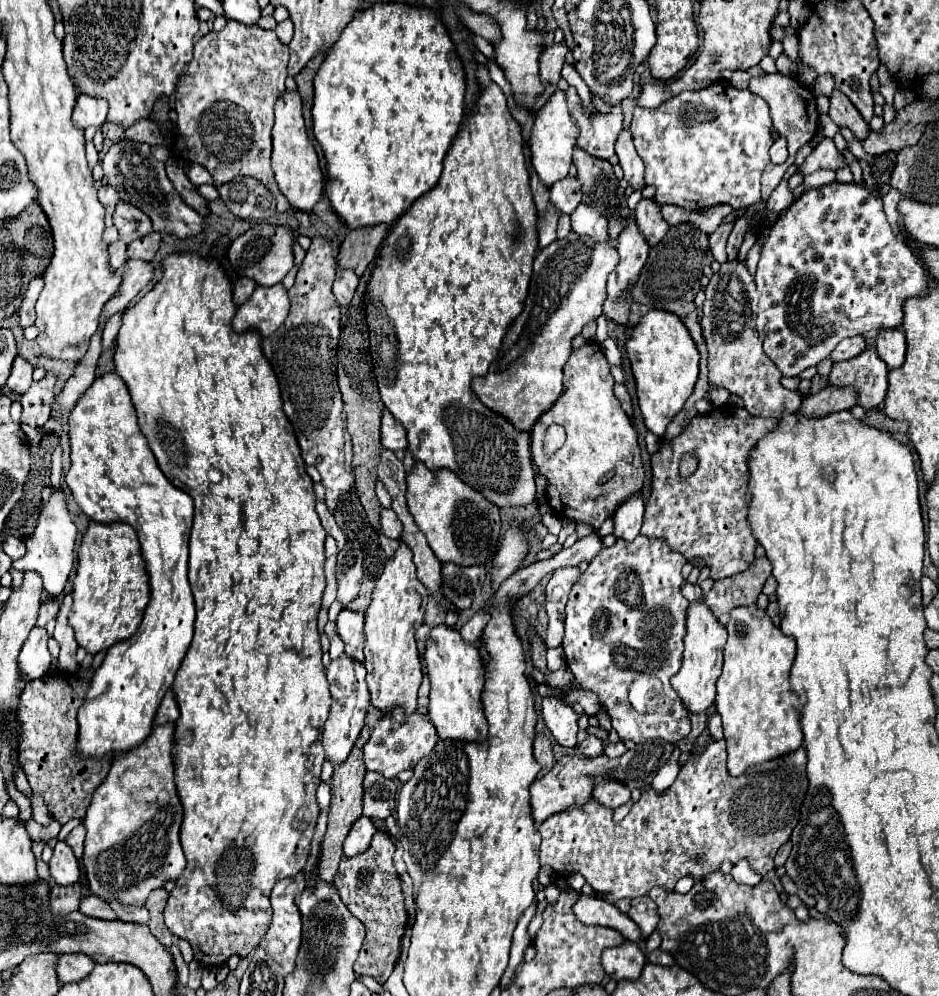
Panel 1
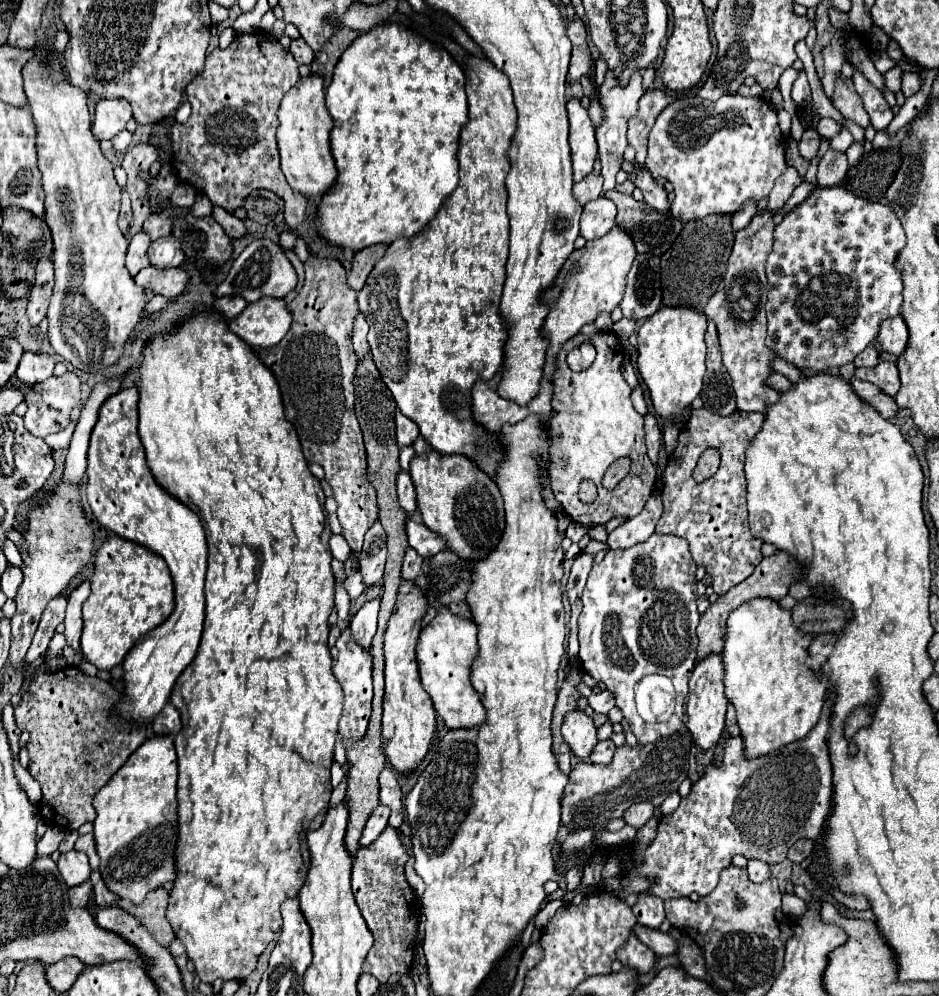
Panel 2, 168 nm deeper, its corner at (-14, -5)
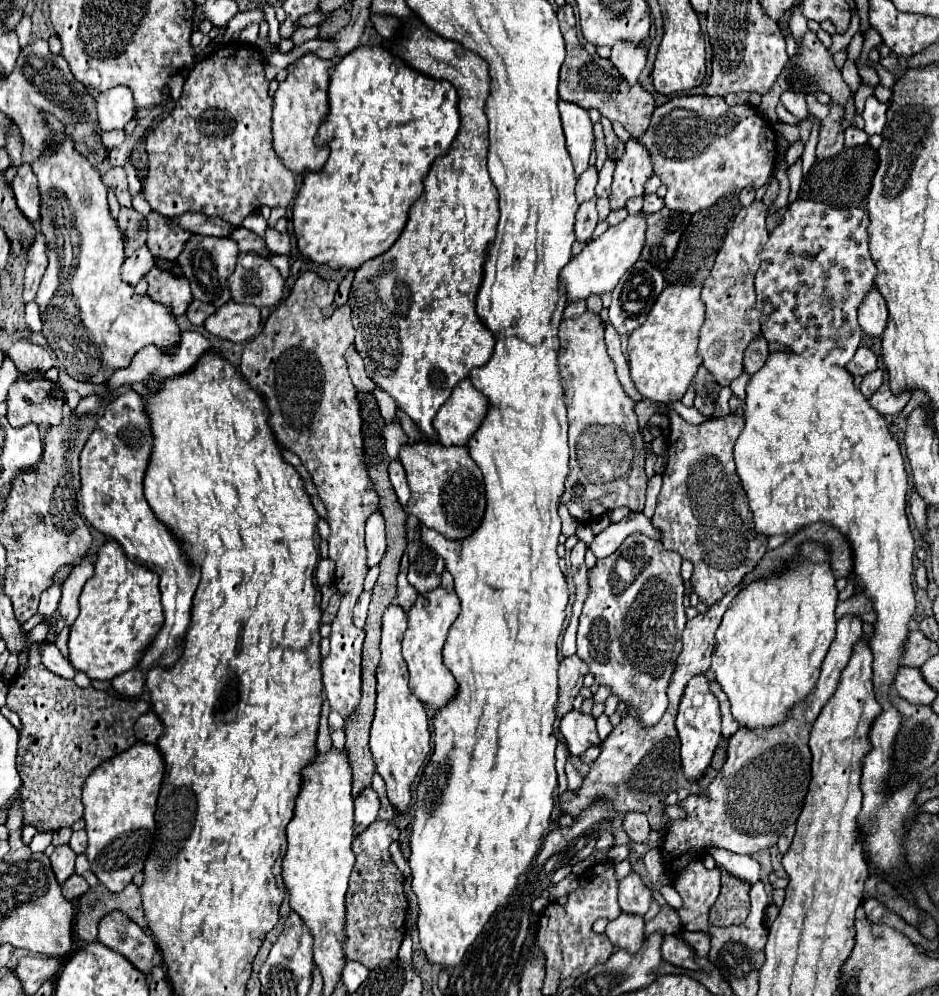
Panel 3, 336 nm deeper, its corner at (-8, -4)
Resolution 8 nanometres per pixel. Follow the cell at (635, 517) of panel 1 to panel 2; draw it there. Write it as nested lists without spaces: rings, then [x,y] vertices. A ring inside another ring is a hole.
[[[656,490],[638,516],[628,518],[622,526],[618,526],[608,534],[608,540],[606,540],[608,548],[610,550],[630,548],[638,542],[648,540],[654,534],[654,526],[660,520],[660,516],[662,516],[662,498],[660,498],[660,492]]]

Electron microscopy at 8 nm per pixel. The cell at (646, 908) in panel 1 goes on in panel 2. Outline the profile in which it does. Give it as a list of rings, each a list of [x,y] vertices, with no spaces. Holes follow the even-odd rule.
[[[640,892],[636,904],[632,906],[632,912],[638,920],[638,924],[648,928],[658,928],[664,922],[664,902],[658,896],[652,896],[648,892]]]

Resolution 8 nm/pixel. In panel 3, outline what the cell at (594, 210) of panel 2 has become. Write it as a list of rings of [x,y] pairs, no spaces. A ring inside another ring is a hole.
[[[592,199],[592,201],[582,203],[578,213],[576,213],[576,225],[574,225],[576,239],[582,243],[590,241],[596,225],[598,225],[598,211],[596,211],[596,203]]]

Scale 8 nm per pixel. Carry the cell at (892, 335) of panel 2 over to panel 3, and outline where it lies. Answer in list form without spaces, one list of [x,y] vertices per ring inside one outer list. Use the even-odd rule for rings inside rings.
[[[870,291],[862,307],[858,309],[858,323],[870,337],[882,337],[888,325],[888,307],[878,291]]]

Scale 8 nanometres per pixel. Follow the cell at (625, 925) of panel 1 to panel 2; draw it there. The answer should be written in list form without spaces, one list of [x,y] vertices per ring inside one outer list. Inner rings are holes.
[[[636,924],[634,926],[634,934],[654,950],[656,956],[670,956],[670,954],[678,954],[678,944],[670,934],[664,934],[660,930],[654,928],[646,928]]]

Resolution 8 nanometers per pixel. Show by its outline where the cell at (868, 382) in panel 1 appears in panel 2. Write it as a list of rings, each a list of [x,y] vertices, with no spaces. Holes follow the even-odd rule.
[[[880,362],[874,368],[858,368],[856,370],[856,378],[876,384],[888,396],[894,396],[898,392],[898,388],[900,388],[896,364],[892,364],[892,362]]]

